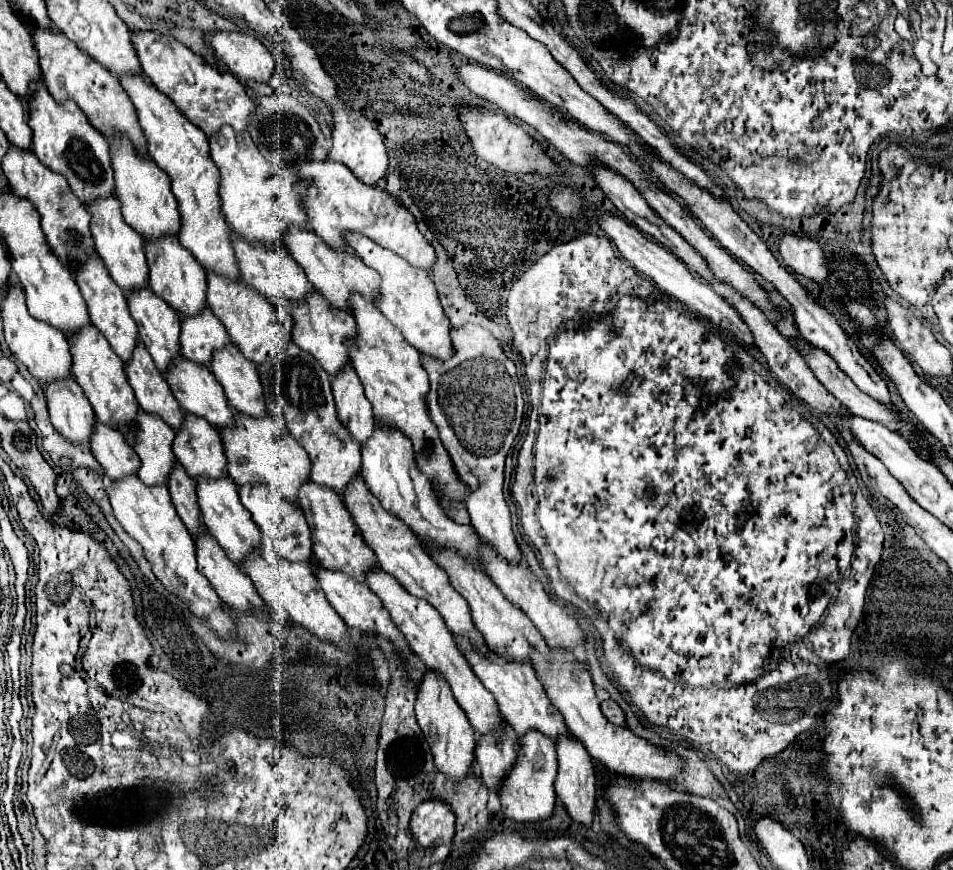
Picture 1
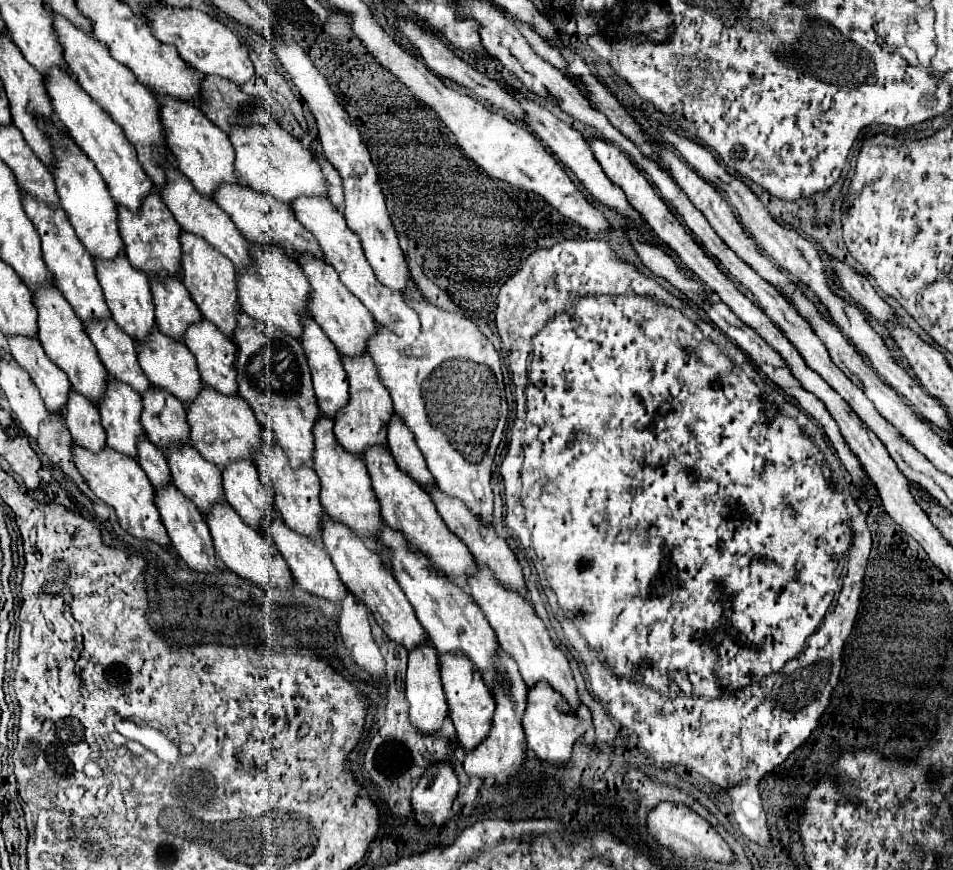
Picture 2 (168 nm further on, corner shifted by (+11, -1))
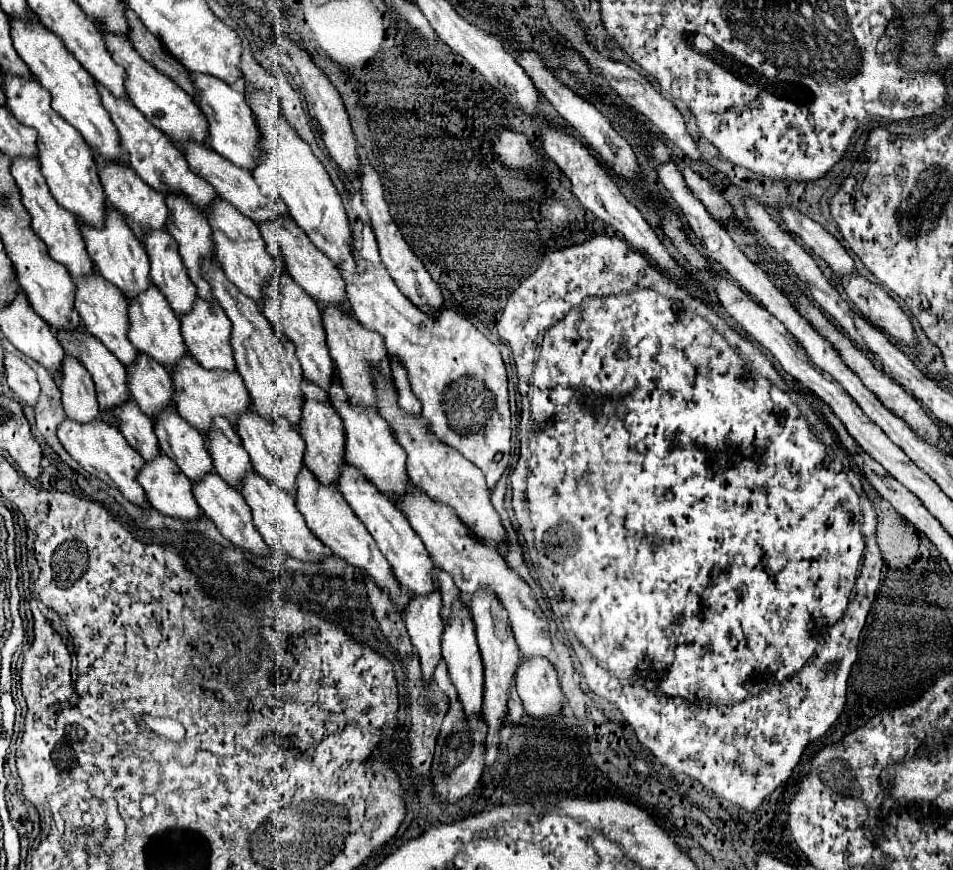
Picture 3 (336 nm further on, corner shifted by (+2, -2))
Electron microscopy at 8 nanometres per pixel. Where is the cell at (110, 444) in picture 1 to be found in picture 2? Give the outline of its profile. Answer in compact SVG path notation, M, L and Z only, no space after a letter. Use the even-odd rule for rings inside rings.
M70 388L70 396L66 400L66 412L64 422L80 446L100 452L106 446L106 432L100 424L100 414L94 402L90 402L86 396L78 394L74 388Z

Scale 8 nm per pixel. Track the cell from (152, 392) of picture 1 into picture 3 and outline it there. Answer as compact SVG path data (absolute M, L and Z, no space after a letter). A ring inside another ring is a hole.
M99 273L91 275L91 277L81 277L81 279L73 279L77 285L75 291L75 309L81 315L81 321L87 329L87 333L91 333L93 337L97 337L125 367L135 365L139 351L131 345L129 337L127 337L127 329L129 329L129 321L127 321L127 301L121 297L121 293L113 287L107 285L107 281L103 281L103 277L99 277Z

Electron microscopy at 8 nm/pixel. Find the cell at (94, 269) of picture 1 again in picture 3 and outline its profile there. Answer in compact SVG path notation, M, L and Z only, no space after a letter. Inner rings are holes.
M21 157L21 159L15 159L13 165L11 165L11 175L15 177L15 183L21 191L21 203L25 205L25 209L29 211L31 215L31 229L39 235L39 239L47 245L47 251L49 255L59 261L61 265L65 265L69 269L69 273L73 277L87 277L87 275L93 275L95 273L95 265L91 261L91 257L87 255L87 245L81 237L81 231L79 231L79 223L77 223L77 217L69 211L65 211L57 201L55 197L51 195L49 191L49 185L41 173L41 167L37 163L37 159L27 159L27 157Z

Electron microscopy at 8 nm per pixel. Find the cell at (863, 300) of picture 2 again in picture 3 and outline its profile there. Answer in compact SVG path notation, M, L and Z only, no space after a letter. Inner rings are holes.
M783 207L781 209L781 219L785 221L787 229L795 235L799 235L799 239L811 247L823 261L829 263L829 267L833 269L835 275L839 277L847 277L851 273L857 273L853 257L845 251L845 247L831 235L827 233L819 223L815 223L813 219L801 215L799 211L791 209L791 207Z

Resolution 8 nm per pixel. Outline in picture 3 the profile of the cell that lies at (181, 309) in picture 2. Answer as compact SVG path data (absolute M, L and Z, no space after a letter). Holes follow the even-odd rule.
M151 233L145 249L151 261L151 281L179 317L187 315L197 301L197 289L187 277L187 269L177 251L177 241L169 233Z

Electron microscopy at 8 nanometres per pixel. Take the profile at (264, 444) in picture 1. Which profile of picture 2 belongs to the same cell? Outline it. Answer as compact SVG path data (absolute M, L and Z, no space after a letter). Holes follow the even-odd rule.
M204 386L202 392L198 392L198 396L188 404L186 420L190 422L190 444L206 460L220 468L232 460L252 460L252 450L262 444L262 428L252 408L238 394L226 396L210 386Z

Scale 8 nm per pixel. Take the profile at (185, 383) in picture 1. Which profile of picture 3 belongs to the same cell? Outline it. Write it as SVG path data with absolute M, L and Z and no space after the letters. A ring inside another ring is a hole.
M157 287L147 289L147 293L141 293L139 297L135 297L135 301L129 303L129 321L131 321L129 339L137 347L137 351L159 361L159 365L163 365L167 371L173 373L181 357L187 355L187 347L181 335L179 317L169 309L167 299L161 295Z

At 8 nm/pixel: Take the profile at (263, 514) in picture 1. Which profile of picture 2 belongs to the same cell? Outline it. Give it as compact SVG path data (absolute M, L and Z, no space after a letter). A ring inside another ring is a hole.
M236 460L236 462L226 464L222 468L222 488L224 488L226 502L242 516L242 520L248 526L262 532L262 516L266 516L266 512L272 510L274 506L270 504L272 502L272 490L268 490L266 486L260 484L256 466L252 462L248 462L248 460Z

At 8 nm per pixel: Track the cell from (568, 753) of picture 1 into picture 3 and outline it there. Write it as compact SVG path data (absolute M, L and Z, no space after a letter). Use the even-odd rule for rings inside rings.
M537 657L535 661L523 661L519 665L517 693L523 701L527 715L535 719L559 715L565 695L561 691L557 671L549 661Z

